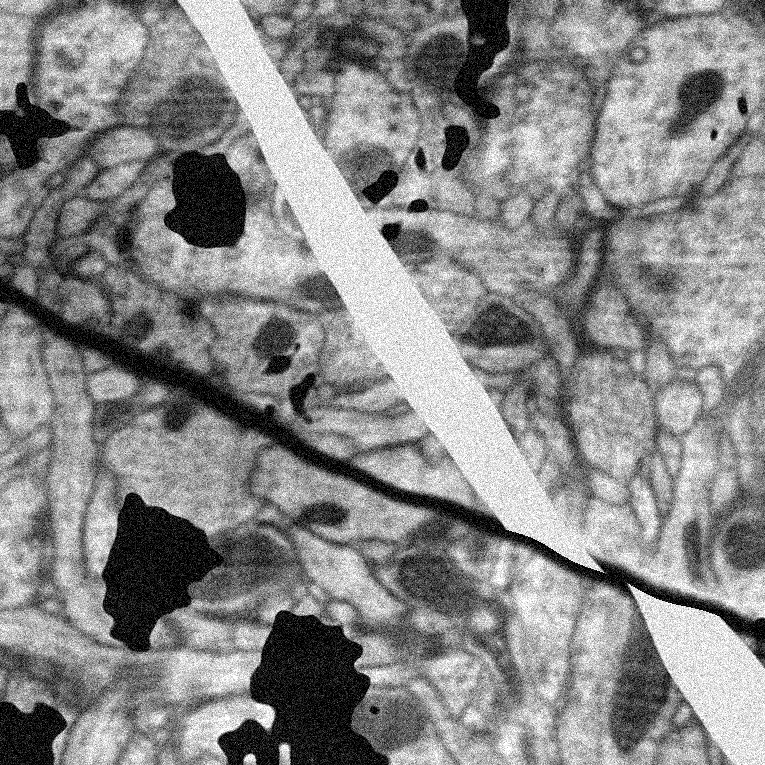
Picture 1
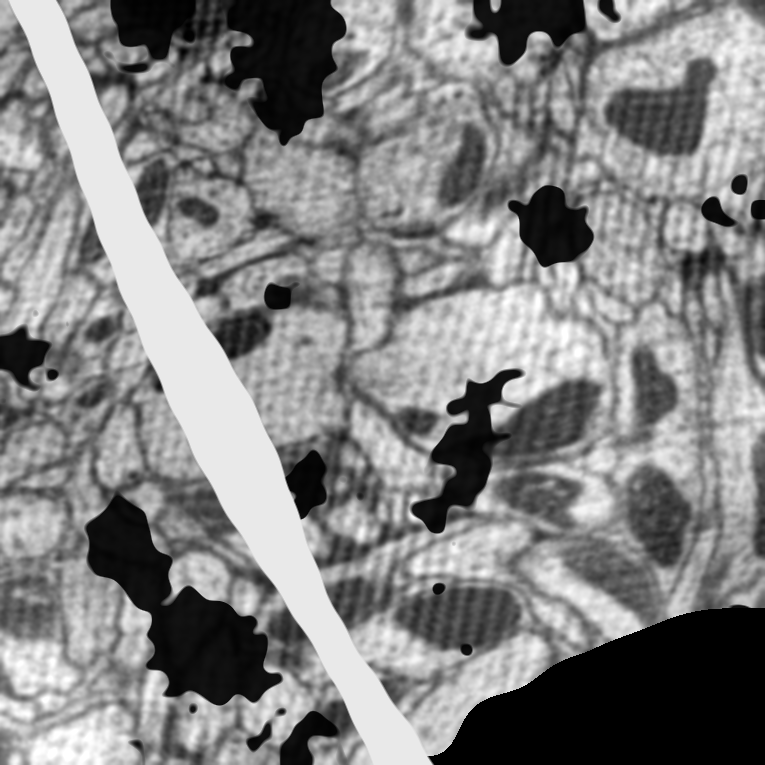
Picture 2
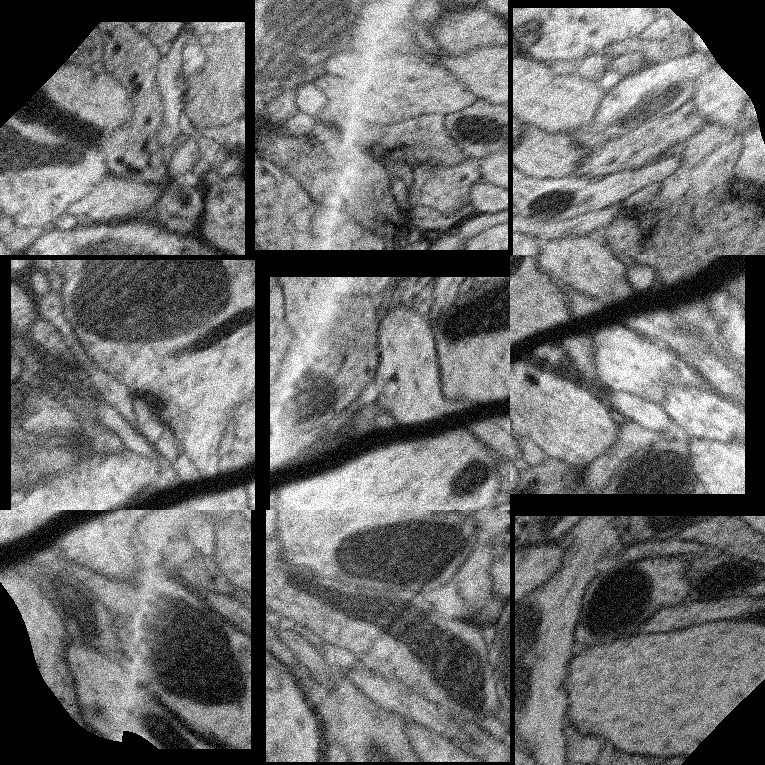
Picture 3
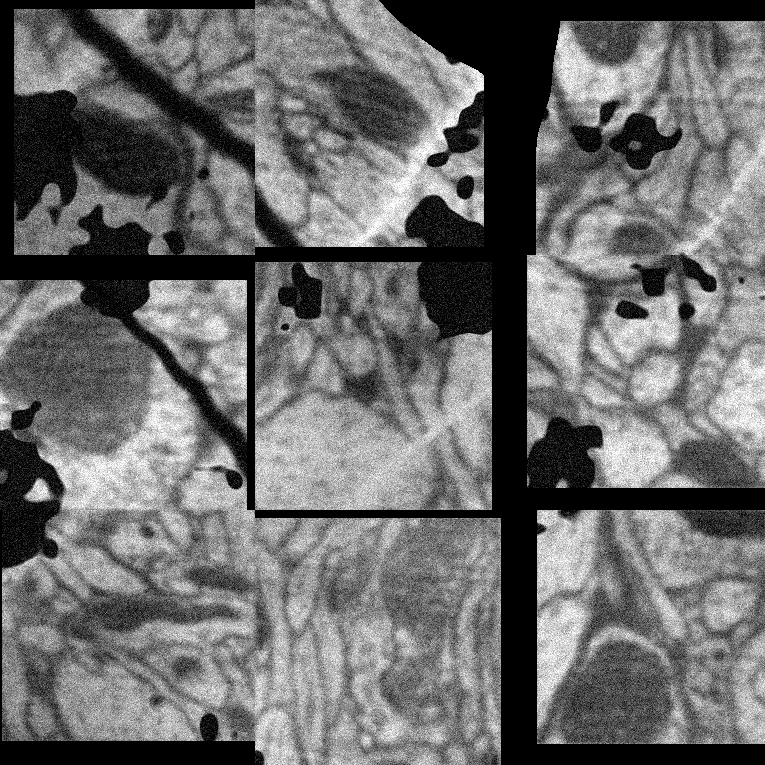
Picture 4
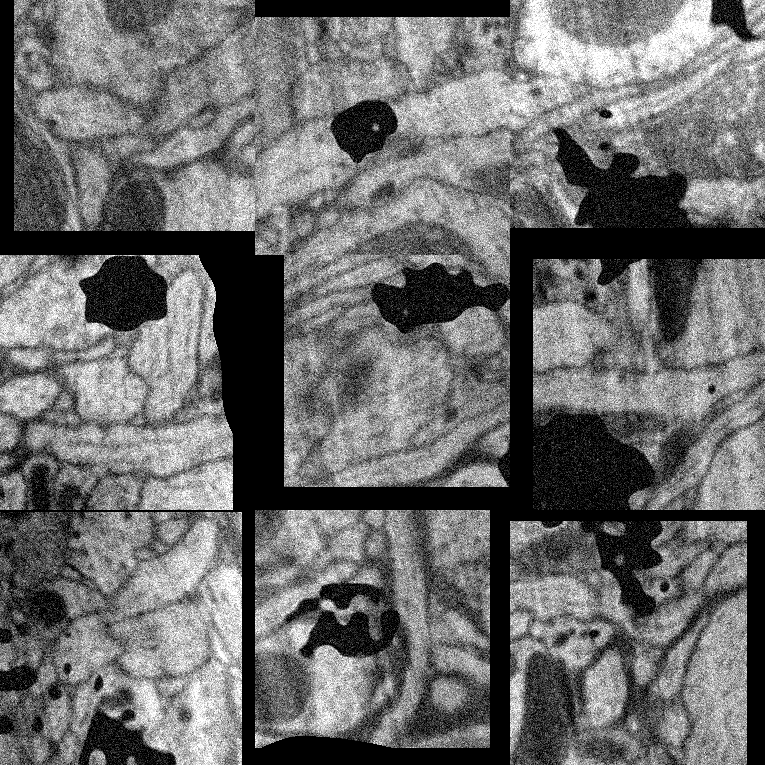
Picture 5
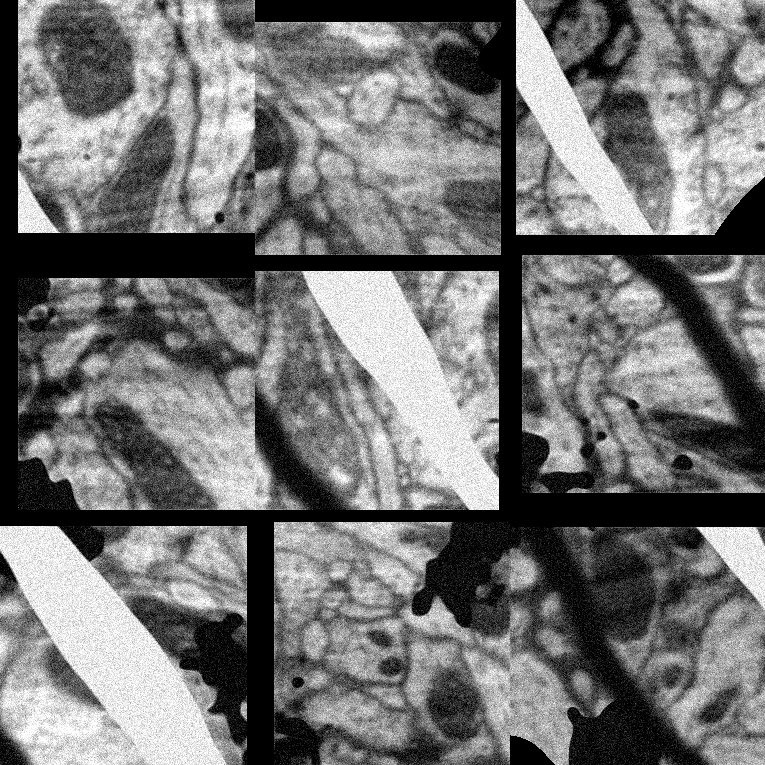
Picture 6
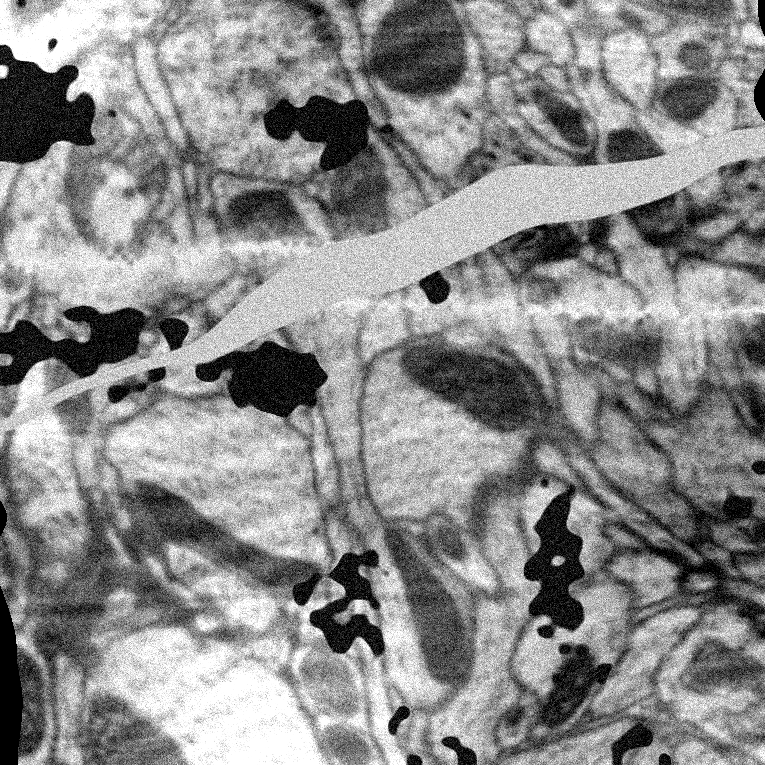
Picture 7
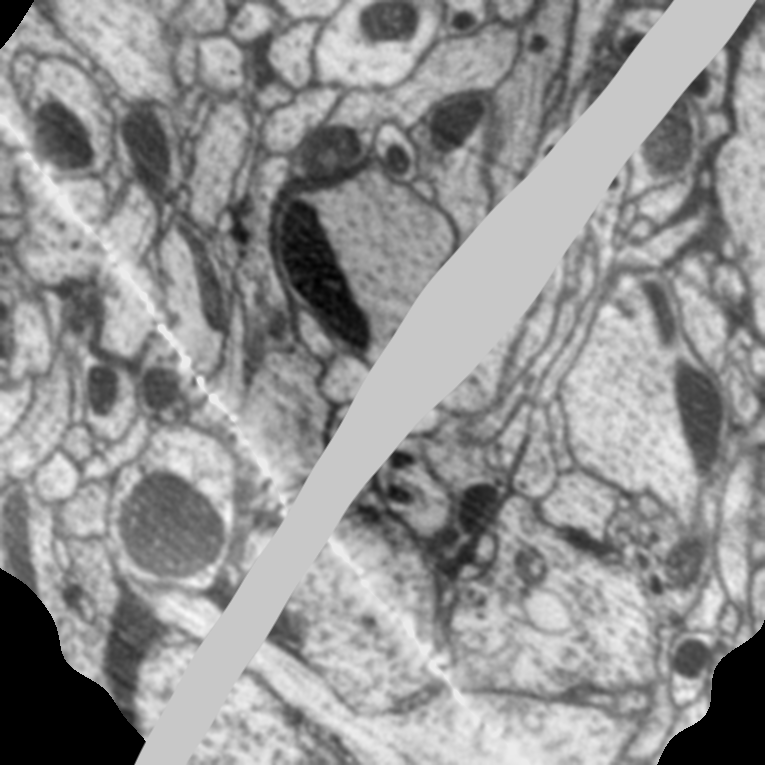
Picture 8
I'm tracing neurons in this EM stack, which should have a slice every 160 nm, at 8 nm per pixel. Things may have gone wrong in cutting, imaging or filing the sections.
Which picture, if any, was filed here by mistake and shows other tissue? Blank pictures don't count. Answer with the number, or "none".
none

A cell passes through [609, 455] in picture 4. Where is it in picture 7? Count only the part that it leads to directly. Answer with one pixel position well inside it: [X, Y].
[628, 685]

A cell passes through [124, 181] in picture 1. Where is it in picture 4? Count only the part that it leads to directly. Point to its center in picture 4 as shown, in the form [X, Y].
[381, 157]

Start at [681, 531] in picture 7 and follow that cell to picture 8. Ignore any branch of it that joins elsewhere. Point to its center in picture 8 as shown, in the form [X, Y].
[219, 151]

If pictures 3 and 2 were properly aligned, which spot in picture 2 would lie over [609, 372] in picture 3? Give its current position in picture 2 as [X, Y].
[221, 543]

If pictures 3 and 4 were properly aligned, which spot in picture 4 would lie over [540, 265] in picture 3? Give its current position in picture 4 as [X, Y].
[199, 199]

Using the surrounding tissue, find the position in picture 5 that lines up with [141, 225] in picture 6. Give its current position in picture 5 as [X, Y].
[565, 403]

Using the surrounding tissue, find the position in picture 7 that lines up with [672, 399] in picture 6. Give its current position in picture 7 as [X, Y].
[206, 501]

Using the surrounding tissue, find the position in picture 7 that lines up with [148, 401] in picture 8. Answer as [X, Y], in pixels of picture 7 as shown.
[519, 132]

